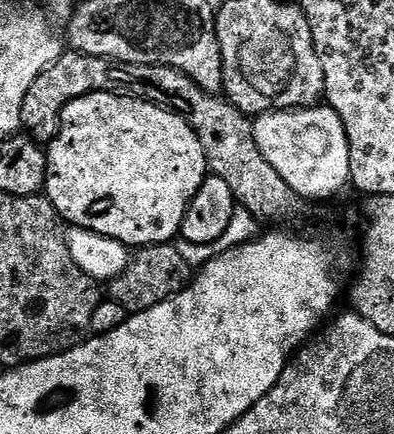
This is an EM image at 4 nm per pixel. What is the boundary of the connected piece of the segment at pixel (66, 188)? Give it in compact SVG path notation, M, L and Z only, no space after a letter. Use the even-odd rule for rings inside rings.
M99 92L96 94L85 94L76 100L72 100L62 109L62 117L58 123L58 135L45 147L46 151L46 185L44 187L45 197L56 208L59 219L70 226L79 226L85 230L96 232L100 236L108 236L117 242L123 242L127 248L141 248L144 246L160 246L170 244L179 237L184 212L196 196L200 184L208 176L208 167L204 148L200 148L200 140L194 129L171 110L146 102L142 98L128 98L125 94L108 94Z

